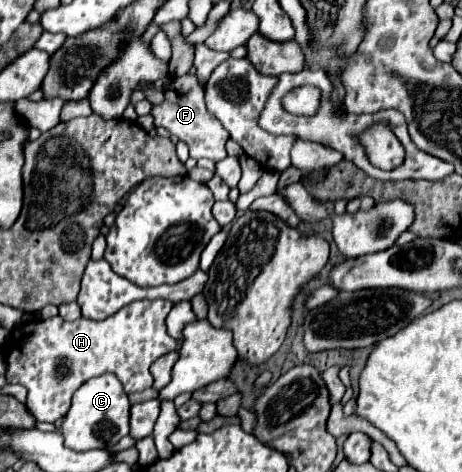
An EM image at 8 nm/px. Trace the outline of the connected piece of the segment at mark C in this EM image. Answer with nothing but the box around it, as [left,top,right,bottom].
[62,372,130,450]

